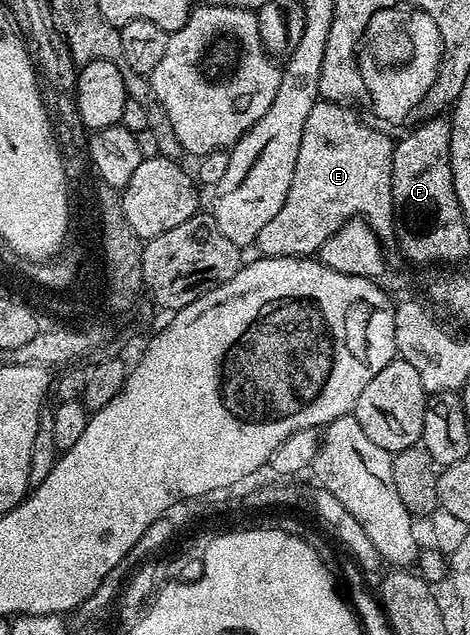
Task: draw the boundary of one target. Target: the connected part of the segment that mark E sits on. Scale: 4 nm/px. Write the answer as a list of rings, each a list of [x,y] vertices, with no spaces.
[[[318,99],[315,107],[311,107],[311,115],[307,115],[307,123],[303,126],[299,159],[295,159],[295,175],[291,175],[287,199],[283,199],[283,207],[279,207],[279,212],[257,236],[255,249],[258,249],[256,252],[260,256],[312,258],[319,253],[327,239],[353,218],[364,218],[381,239],[394,236],[391,183],[394,138],[377,129],[376,124],[368,120],[360,121],[352,111],[344,104],[324,99]]]

